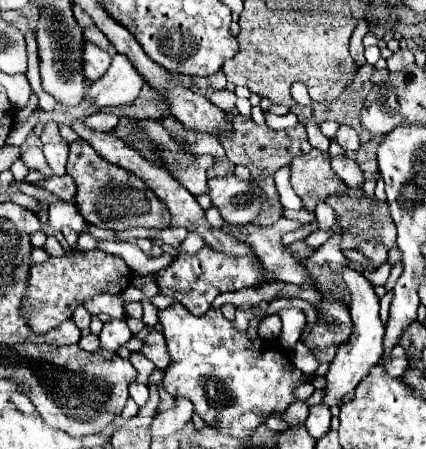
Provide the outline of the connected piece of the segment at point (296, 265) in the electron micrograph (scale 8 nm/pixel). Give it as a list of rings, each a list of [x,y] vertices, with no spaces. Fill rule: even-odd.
[[[279,218],[277,224],[273,226],[233,226],[231,232],[237,236],[241,242],[249,244],[253,252],[259,256],[263,266],[277,276],[281,282],[293,282],[293,284],[305,284],[309,280],[309,272],[301,262],[297,261],[286,250],[282,243],[282,236],[291,231],[301,228],[301,224]],[[286,252],[286,253],[285,253]]]

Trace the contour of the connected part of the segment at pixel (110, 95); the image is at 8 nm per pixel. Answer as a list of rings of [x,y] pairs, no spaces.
[[[115,54],[109,72],[89,86],[87,102],[95,108],[111,106],[129,106],[137,100],[139,90],[145,82],[133,68],[127,56]]]

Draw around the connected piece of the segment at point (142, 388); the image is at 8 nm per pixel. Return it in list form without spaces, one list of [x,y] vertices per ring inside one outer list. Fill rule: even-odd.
[[[137,380],[129,382],[129,394],[131,394],[131,398],[137,402],[137,406],[139,406],[139,408],[143,408],[143,406],[145,406],[145,402],[147,402],[147,398],[149,398],[147,384],[139,384]]]

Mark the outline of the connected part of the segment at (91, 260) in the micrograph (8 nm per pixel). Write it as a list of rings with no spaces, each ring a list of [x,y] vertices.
[[[99,250],[71,252],[61,258],[47,258],[43,264],[31,268],[29,286],[23,296],[23,316],[35,334],[47,334],[63,320],[69,320],[75,308],[83,304],[85,298],[93,298],[105,292],[121,294],[129,288],[131,280],[133,272],[125,262],[121,262],[117,256],[109,256]]]

